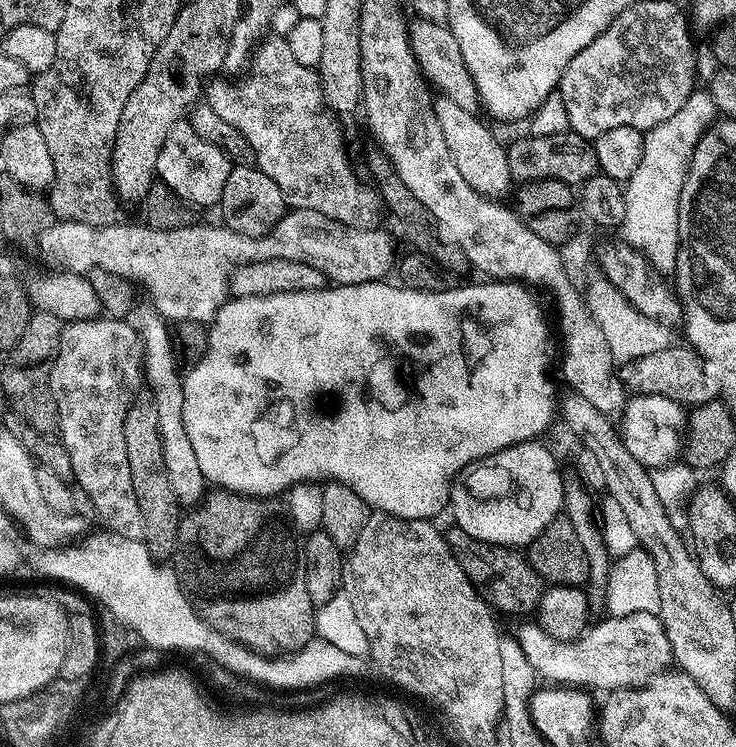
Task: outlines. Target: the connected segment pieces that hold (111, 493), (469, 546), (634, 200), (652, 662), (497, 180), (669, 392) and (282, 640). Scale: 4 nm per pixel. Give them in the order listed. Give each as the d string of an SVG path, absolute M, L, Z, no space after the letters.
M97 318L94 320L74 320L65 323L57 357L54 358L54 366L50 370L50 390L52 391L52 397L56 403L58 418L60 419L58 425L59 439L63 441L66 450L69 451L75 483L78 485L78 488L80 484L81 490L88 495L89 502L96 507L97 514L104 519L103 527L109 532L114 532L126 538L141 541L144 539L144 523L142 522L142 510L138 510L138 498L134 498L134 482L130 482L130 461L126 459L126 434L124 433L124 423L126 422L126 416L129 410L132 409L132 405L137 403L138 397L141 395L139 392L142 392L143 384L144 351L140 345L138 334L132 329L132 325L127 319L113 320L111 318Z
M455 526L449 528L446 539L453 558L460 563L468 579L487 593L497 609L500 607L502 611L510 612L514 616L524 616L527 612L528 615L535 613L544 594L546 582L536 573L534 566L530 566L523 551L507 548L504 544L487 544L478 538L470 538L466 530Z
M700 90L692 92L678 114L666 118L666 122L658 122L658 126L643 133L644 149L638 170L634 170L634 174L623 185L626 218L622 225L622 239L665 274L675 273L676 270L678 198L688 173L692 146L716 115L716 103L711 96Z
M654 612L608 616L591 625L577 640L555 640L540 628L539 623L524 624L514 633L514 639L526 654L537 677L562 686L601 688L607 694L616 688L639 686L673 663L672 647L666 638L664 623Z
M437 95L431 101L432 115L436 117L438 126L442 130L442 138L446 142L446 150L450 152L450 158L454 158L454 166L458 166L458 174L462 174L462 178L466 178L466 182L470 182L470 186L474 186L474 190L484 193L485 196L493 198L503 197L503 192L510 185L510 177L508 174L508 158L505 147L499 144L492 137L492 132L479 120L479 115L470 110L462 110L462 106L457 106L456 103L450 102L450 98L442 95Z
M670 346L666 350L658 350L658 354L646 354L646 358L638 358L631 364L623 365L625 388L638 396L661 396L685 406L699 406L717 399L718 388L714 380L708 377L709 369L704 357L691 346L683 347Z
M223 490L209 491L180 517L176 546L170 557L175 578L192 603L193 610L214 631L226 634L236 643L262 652L267 657L297 652L317 635L317 609L306 590L302 544L299 539L296 541L295 534L288 505L283 499Z

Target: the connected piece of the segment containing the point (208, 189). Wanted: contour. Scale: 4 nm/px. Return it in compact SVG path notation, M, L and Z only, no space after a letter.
M183 119L170 126L170 134L166 134L162 150L158 150L156 174L159 183L164 184L179 200L200 209L208 208L211 204L212 207L219 205L222 186L226 186L226 178L232 167L225 152L218 150L218 146L210 146L210 142L205 142L203 138L198 138L191 122Z

